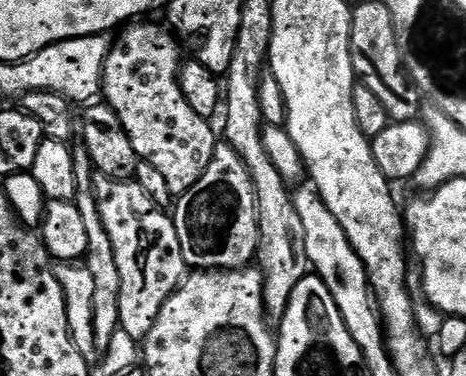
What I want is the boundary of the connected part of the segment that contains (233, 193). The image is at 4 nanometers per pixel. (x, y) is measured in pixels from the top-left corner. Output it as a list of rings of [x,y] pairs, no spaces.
[[[216,145],[213,160],[209,160],[209,168],[205,168],[201,180],[197,180],[189,192],[178,195],[173,217],[177,240],[181,240],[181,256],[188,267],[195,270],[242,270],[256,261],[259,253],[259,202],[255,199],[253,180],[232,146]]]

